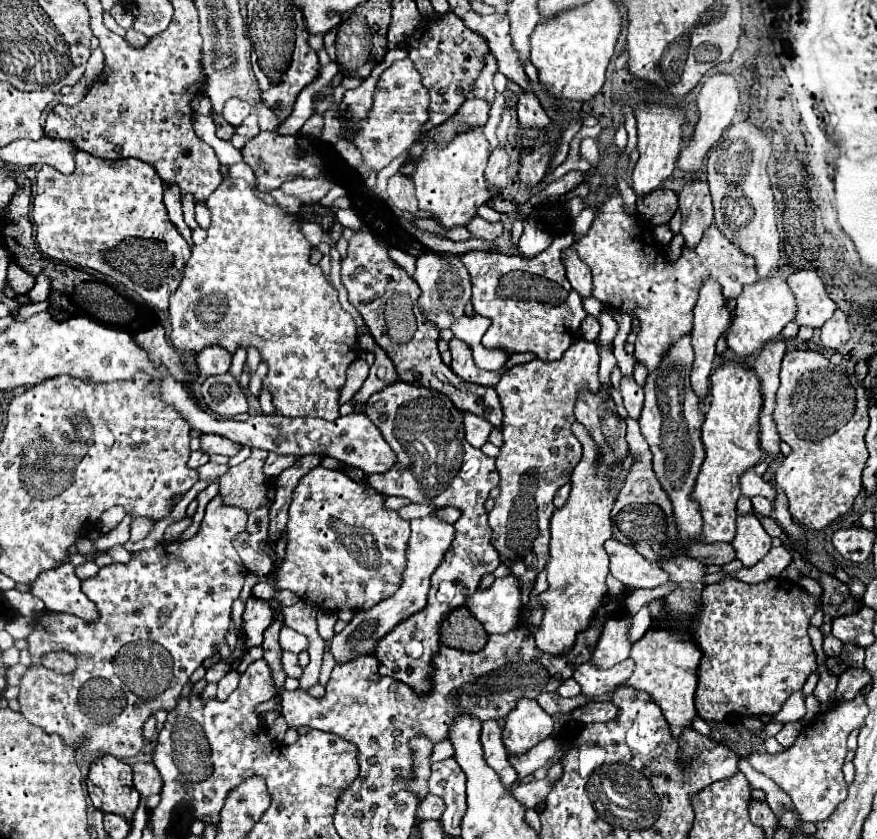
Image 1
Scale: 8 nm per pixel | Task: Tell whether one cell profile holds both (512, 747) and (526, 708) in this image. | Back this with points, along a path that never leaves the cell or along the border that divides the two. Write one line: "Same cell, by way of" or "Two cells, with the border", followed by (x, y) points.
Same cell, by way of (515, 737)

